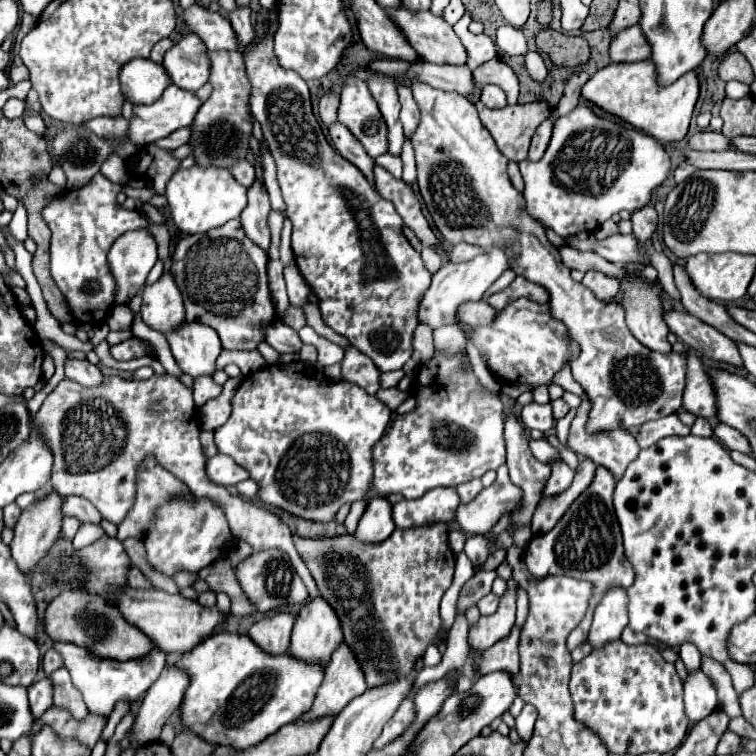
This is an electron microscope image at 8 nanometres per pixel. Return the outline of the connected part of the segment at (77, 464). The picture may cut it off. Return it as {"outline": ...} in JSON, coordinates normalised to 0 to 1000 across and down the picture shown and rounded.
{"outline":[[[202,495],[194,503],[163,503],[163,500],[147,497],[147,500],[139,500],[139,505],[131,513],[110,513],[107,508],[99,508],[86,500],[65,521],[65,556],[67,556],[67,561],[78,561],[75,569],[86,566],[86,574],[57,577],[57,582],[65,587],[65,595],[70,598],[70,624],[67,624],[65,638],[67,638],[70,648],[75,648],[83,659],[86,656],[107,656],[107,659],[118,661],[134,677],[134,683],[139,688],[144,688],[149,693],[160,693],[163,683],[173,675],[173,667],[179,661],[181,616],[192,603],[205,603],[210,608],[210,614],[216,614],[218,622],[224,622],[237,635],[242,635],[253,646],[253,651],[258,651],[258,656],[282,659],[284,664],[290,664],[298,672],[306,704],[313,714],[332,720],[332,725],[337,730],[356,728],[356,725],[372,725],[374,730],[380,730],[385,738],[385,746],[393,751],[393,759],[403,770],[409,788],[417,790],[422,786],[417,767],[409,762],[406,749],[401,746],[398,735],[390,730],[382,696],[356,672],[345,672],[345,669],[337,669],[337,667],[321,661],[319,656],[308,656],[300,646],[282,640],[276,635],[276,630],[271,624],[274,603],[269,601],[269,593],[263,585],[266,566],[263,566],[261,542],[258,542],[255,526],[253,526],[253,513],[247,513],[237,500],[231,500],[226,495],[216,495],[216,497]]]}

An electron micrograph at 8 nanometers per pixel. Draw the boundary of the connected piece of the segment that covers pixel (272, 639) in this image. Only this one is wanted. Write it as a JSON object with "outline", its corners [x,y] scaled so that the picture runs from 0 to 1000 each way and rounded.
{"outline":[[[364,810],[345,817],[329,831],[329,844],[353,865],[374,865],[382,857],[390,815],[380,810]]]}

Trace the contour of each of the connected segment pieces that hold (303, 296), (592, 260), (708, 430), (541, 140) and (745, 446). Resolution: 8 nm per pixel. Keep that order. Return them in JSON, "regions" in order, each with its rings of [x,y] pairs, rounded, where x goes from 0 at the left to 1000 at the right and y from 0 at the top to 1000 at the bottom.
{"regions":[[[[390,349],[377,354],[377,373],[380,373],[380,386],[382,386],[382,399],[401,407],[406,399],[406,392],[409,392],[409,378],[401,370],[401,365]]],[[[745,323],[739,328],[739,336],[742,336],[742,344],[750,354],[755,357],[769,357],[769,360],[776,360],[779,354],[790,354],[795,360],[803,360],[803,362],[811,362],[813,368],[824,368],[824,357],[819,349],[808,349],[803,344],[798,344],[795,339],[787,339],[787,333],[766,333],[761,328],[755,328],[753,323]]],[[[922,553],[922,556],[919,556],[919,561],[914,563],[914,574],[938,579],[938,577],[943,577],[943,563],[940,563],[940,558],[938,558],[938,556],[933,556],[933,553]]],[[[721,159],[710,169],[710,175],[708,175],[705,185],[702,185],[702,196],[700,196],[700,209],[702,212],[716,212],[718,209],[724,193],[726,193],[726,185],[729,185],[729,175],[731,175],[731,164],[726,159]]],[[[948,561],[946,563],[946,579],[954,582],[964,595],[975,595],[975,598],[983,598],[983,601],[993,601],[991,582],[983,574],[978,574],[972,566],[962,563],[962,561]]]]}

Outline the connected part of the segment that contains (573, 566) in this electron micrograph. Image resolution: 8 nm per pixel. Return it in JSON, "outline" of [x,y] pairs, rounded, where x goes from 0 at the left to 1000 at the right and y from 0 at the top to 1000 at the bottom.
{"outline":[[[790,619],[782,646],[776,646],[776,651],[771,651],[753,669],[753,675],[737,690],[737,696],[731,701],[726,701],[724,706],[705,712],[700,717],[700,722],[694,725],[694,746],[697,746],[697,754],[708,765],[755,762],[755,765],[776,767],[784,772],[784,788],[779,794],[774,817],[750,845],[750,856],[754,861],[776,844],[779,828],[782,828],[782,815],[792,798],[792,791],[798,791],[798,783],[803,783],[803,778],[811,778],[813,772],[832,778],[840,767],[837,749],[827,738],[827,730],[824,730],[819,690],[811,680],[813,677],[811,675],[811,648],[813,648],[813,632],[803,622]]]}

